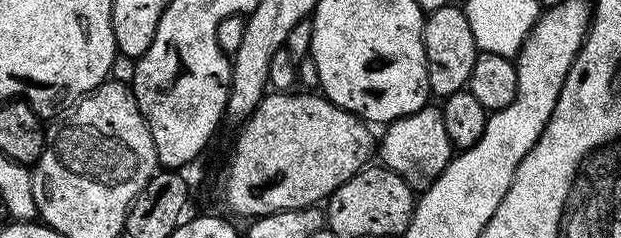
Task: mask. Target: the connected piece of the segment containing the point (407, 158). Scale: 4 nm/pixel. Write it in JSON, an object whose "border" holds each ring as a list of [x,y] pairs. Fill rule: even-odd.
{"border":[[[427,106],[416,110],[412,114],[402,116],[399,120],[389,121],[385,125],[386,133],[380,136],[380,143],[377,145],[376,152],[380,157],[381,163],[392,169],[396,174],[400,174],[400,178],[404,178],[404,182],[408,182],[410,187],[415,190],[424,190],[430,185],[434,179],[444,170],[444,166],[448,166],[452,155],[452,145],[448,138],[448,130],[444,130],[444,118],[442,117],[441,107]]]}

